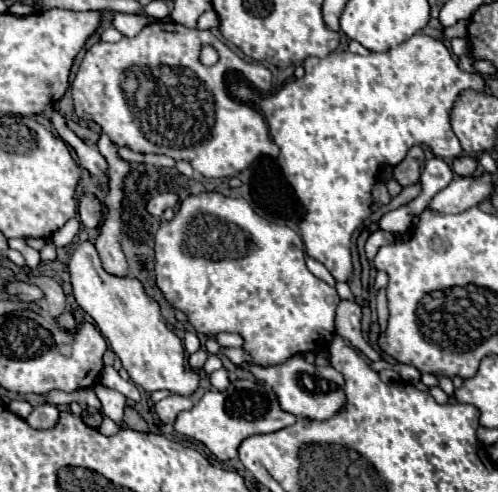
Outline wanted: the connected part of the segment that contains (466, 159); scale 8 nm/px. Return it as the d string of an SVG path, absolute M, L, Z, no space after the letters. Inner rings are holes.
M458 156L452 162L452 170L458 176L472 176L472 172L476 170L476 166L478 166L478 160L472 158L472 156Z

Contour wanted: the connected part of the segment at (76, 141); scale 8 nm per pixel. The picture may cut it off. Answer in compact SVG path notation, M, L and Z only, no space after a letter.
M52 108L52 124L54 124L56 132L60 134L60 138L62 138L64 142L68 142L68 144L76 150L82 166L84 166L92 176L102 176L102 174L106 174L108 164L106 164L104 156L102 156L96 148L84 144L84 142L64 124L64 116L60 116L60 112L56 112L56 108Z

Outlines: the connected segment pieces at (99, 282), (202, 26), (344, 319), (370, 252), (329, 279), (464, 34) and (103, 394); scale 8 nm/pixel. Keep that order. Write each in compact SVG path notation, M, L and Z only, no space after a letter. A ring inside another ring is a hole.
M82 242L76 248L68 262L68 272L80 308L94 318L100 334L122 360L122 366L136 386L146 392L168 390L180 396L192 396L196 392L200 386L198 372L188 368L180 338L166 326L158 304L146 296L144 286L136 278L114 280L114 276L106 276L102 264L98 264L98 252L92 242Z
M206 10L200 18L198 18L198 30L214 30L218 28L220 20L218 20L218 14L214 10Z
M342 300L338 304L338 310L336 310L336 334L346 338L350 342L350 346L360 350L369 360L380 360L382 359L381 353L367 344L362 337L362 332L360 332L360 316L362 316L362 312L360 312L358 304Z
M376 230L370 238L368 238L368 242L366 242L366 258L368 258L368 262L372 262L372 258L376 256L376 252L378 252L378 248L380 246L386 246L386 244L390 244L390 242L394 242L394 236L390 234L390 232L384 232L384 230Z
M307 257L306 265L310 272L312 272L316 277L324 280L330 286L335 287L336 281L334 277L330 274L330 272L323 264L311 257Z
M460 20L454 26L446 28L444 34L446 34L446 38L468 38L468 22Z
M96 384L94 388L94 394L98 396L98 400L102 402L102 410L108 418L112 418L119 427L121 427L122 419L124 415L124 408L126 408L126 398L116 392L116 390L110 390L110 388L104 388L100 384Z

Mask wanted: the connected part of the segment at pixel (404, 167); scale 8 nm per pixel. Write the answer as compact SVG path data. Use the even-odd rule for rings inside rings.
M412 146L410 152L408 152L408 156L404 158L404 162L394 168L394 180L402 188L416 184L418 178L420 178L420 166L422 166L422 162L424 162L422 148L420 146Z

